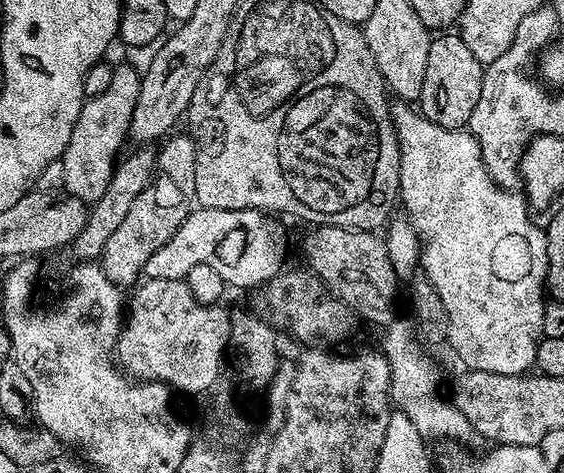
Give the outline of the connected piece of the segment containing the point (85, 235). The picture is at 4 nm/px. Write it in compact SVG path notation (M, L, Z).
M139 147L135 150L137 151L126 161L125 158L118 160L111 183L107 183L107 191L103 191L103 195L99 195L99 199L92 202L89 219L85 222L81 234L72 243L71 252L82 262L89 263L100 258L103 247L107 247L107 239L111 239L112 233L123 224L123 219L127 211L131 211L135 199L139 199L139 195L143 195L145 188L153 182L157 172L157 153L149 147Z

